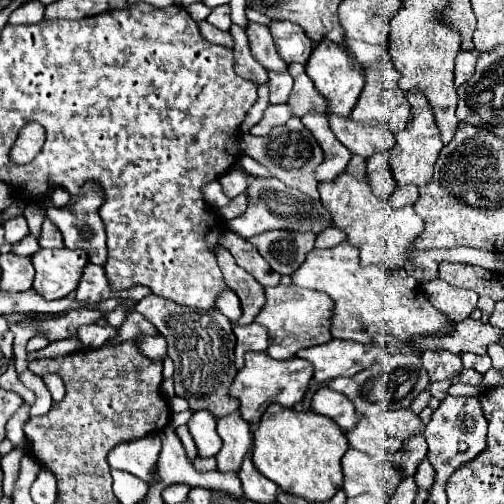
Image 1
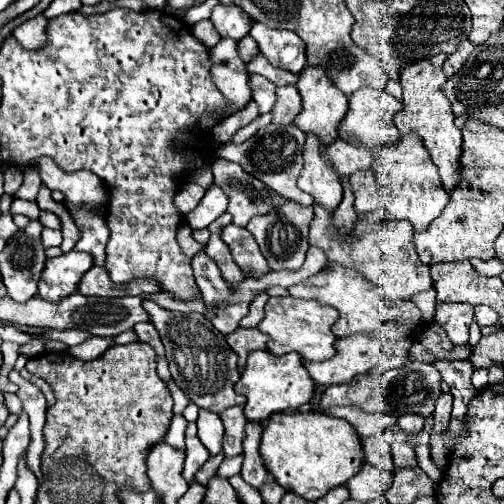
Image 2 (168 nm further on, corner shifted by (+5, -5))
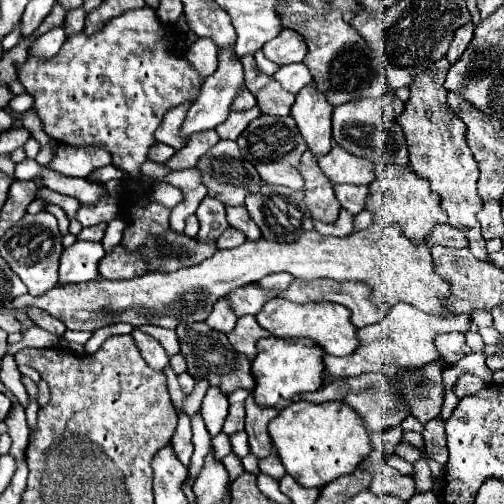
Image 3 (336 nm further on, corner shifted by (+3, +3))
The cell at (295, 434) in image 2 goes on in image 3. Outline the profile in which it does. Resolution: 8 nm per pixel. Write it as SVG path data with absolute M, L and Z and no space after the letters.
M293 402L271 420L269 434L287 474L305 488L323 488L335 478L351 474L371 452L371 434L365 422L345 402Z

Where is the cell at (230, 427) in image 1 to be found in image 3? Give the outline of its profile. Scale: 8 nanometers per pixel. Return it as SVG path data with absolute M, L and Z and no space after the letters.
M235 390L229 394L229 416L225 420L223 432L225 434L233 434L243 430L243 422L245 422L245 398L247 398L247 390Z

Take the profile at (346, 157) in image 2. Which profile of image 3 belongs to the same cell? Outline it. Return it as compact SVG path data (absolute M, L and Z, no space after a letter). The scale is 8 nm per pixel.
M337 144L327 156L321 156L319 168L331 180L331 184L357 184L369 186L375 180L375 170L369 160L359 160L357 156L349 156Z

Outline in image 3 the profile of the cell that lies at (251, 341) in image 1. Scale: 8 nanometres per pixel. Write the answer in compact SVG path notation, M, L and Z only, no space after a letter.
M241 316L235 324L235 328L227 334L229 342L233 344L233 348L245 356L249 356L251 360L257 356L257 340L259 338L267 338L271 336L265 328L261 328L255 320L255 316Z

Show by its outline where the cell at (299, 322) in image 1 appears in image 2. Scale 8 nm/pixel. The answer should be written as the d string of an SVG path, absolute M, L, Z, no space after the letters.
M293 296L269 298L265 304L265 318L259 322L259 330L269 336L267 350L275 356L297 352L303 360L327 360L335 354L335 336L331 326L337 322L339 312L333 306L321 306L317 300L301 300Z

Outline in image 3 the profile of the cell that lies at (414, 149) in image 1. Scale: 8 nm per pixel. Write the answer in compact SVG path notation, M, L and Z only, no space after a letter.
M374 166L375 182L369 186L369 198L367 198L367 210L373 212L375 224L399 224L403 234L415 242L427 242L427 236L435 228L435 224L447 224L447 214L439 210L439 198L433 196L429 190L427 180L415 176L415 172L407 168L395 168L395 166L385 166L378 168Z

